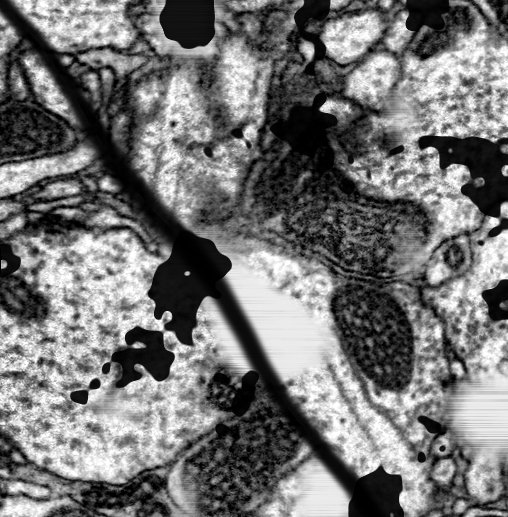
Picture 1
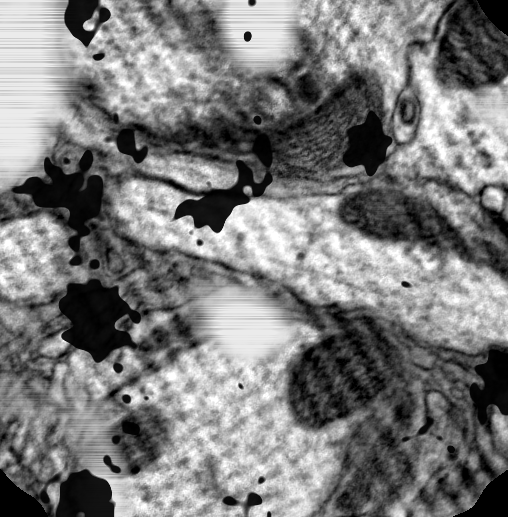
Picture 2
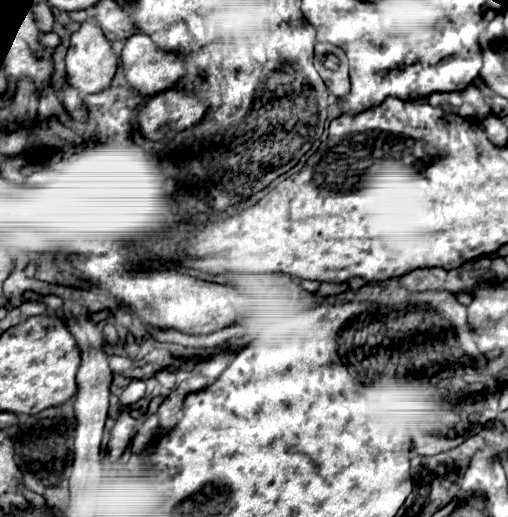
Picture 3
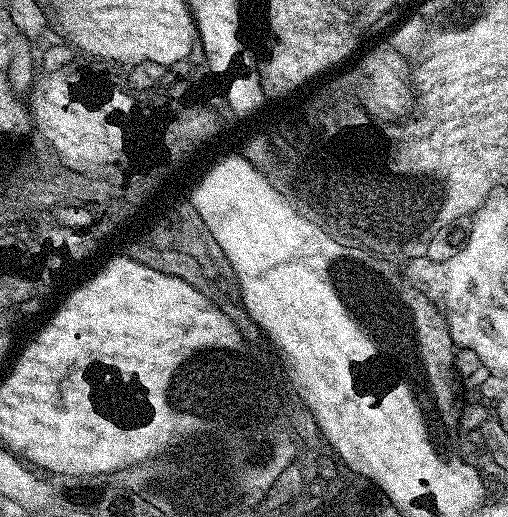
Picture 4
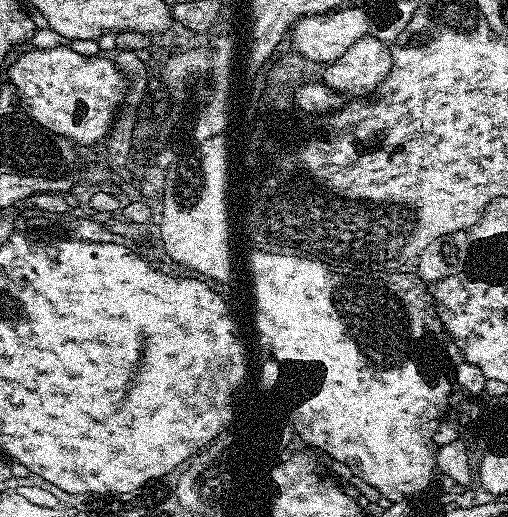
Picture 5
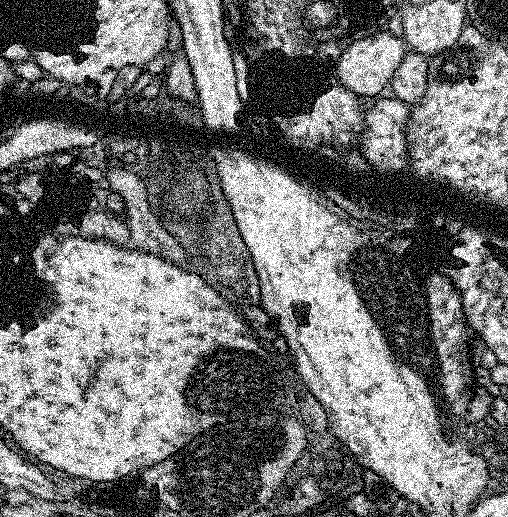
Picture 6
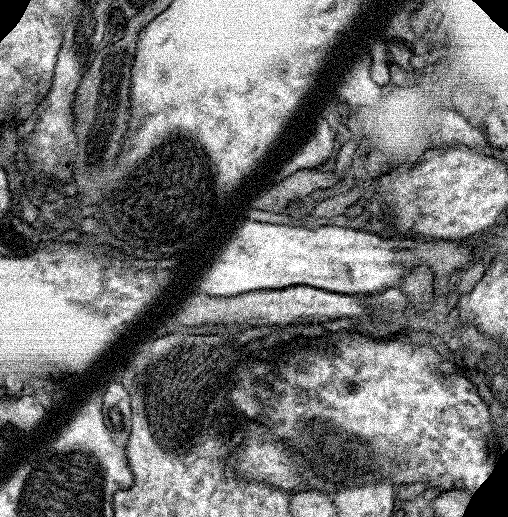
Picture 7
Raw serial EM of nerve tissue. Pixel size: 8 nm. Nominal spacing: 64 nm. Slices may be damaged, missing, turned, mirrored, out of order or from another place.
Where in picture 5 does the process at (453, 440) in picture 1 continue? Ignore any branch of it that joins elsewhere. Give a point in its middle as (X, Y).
(447, 433)

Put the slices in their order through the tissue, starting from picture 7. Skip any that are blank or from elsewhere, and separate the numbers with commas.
7, 2, 4, 6, 3, 1, 5

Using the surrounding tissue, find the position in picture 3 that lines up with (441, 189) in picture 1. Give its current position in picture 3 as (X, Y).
(266, 50)

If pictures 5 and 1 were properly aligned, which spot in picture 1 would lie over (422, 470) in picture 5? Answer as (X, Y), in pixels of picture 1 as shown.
(411, 485)

